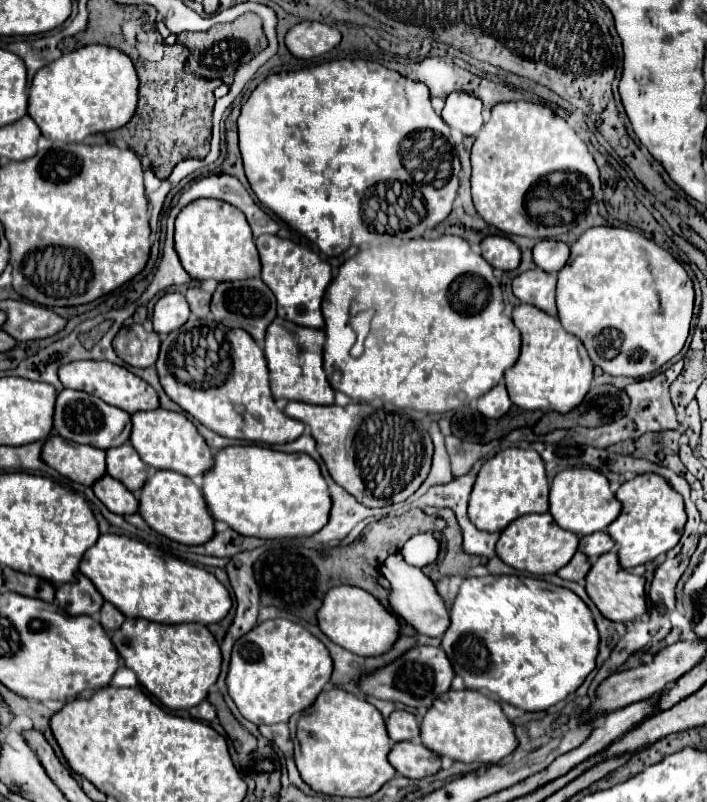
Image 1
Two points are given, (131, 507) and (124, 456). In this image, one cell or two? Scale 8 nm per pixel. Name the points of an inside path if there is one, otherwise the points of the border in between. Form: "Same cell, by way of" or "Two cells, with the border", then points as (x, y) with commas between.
Two cells, with the border (106, 473), (112, 476), (113, 479), (119, 480), (122, 484), (124, 484), (126, 488), (128, 488), (130, 492), (133, 492), (135, 495), (138, 496)

